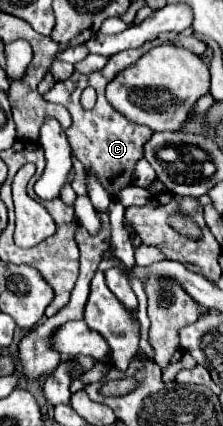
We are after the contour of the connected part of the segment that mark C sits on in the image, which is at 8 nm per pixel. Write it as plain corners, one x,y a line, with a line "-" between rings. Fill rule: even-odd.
153,40
141,48
135,50
123,50
113,54
113,58
109,58
109,62
105,64
103,70
93,72
89,76
75,72
71,78
63,80
63,82
55,82
55,86
43,96
47,102
57,102
61,106
65,106
73,118
73,124
65,130
67,140
73,148
73,154
79,162
83,162
85,170
89,170
99,182
101,186
107,190
107,194
111,196
113,202
119,200
119,192
127,186
133,184
133,172
135,172
135,164
143,158
145,154
145,144
149,142
153,130
149,130
147,126
135,124
127,118
123,118
121,114
117,114
117,110
113,110
113,106
109,106
107,98
105,98
105,86
115,78
117,72
125,70
127,66
135,64
149,48
157,46
157,44
165,44
163,40
-
93,86
97,90
97,104
93,110
85,110
79,102
79,96
83,92
83,88

